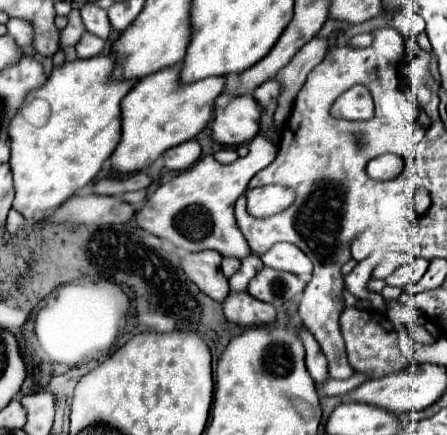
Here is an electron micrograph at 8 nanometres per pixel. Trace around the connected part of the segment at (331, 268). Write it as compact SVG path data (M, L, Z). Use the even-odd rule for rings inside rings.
M334 47L324 61L310 71L304 87L296 95L288 123L280 131L280 151L276 161L256 173L248 185L284 185L294 189L296 203L292 205L292 211L266 219L254 219L246 211L246 197L242 195L236 201L236 221L256 255L262 255L272 245L286 241L300 247L314 263L312 279L300 297L298 313L306 329L316 337L320 349L324 351L328 359L328 375L334 379L348 379L354 375L354 369L346 359L344 339L338 325L340 313L344 311L344 277L340 269L352 259L352 239L374 223L376 201L388 191L386 187L378 187L378 181L368 177L366 165L370 159L384 153L396 153L402 159L412 159L414 143L418 143L426 133L426 127L418 119L418 111L408 101L408 95L402 95L398 101L398 97L388 99L380 93L374 57L364 57L364 49L360 47ZM354 85L364 85L370 89L378 111L368 121L334 119L330 115L330 105L338 95Z

